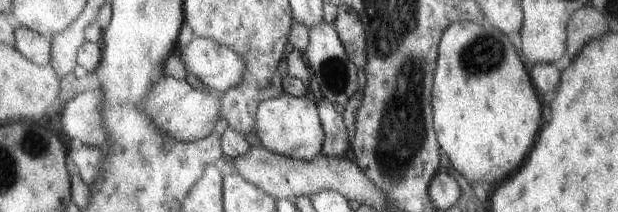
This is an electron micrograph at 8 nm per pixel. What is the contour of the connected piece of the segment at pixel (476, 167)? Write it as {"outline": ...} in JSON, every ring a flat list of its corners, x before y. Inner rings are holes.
{"outline":[[467,21,445,32,433,98,436,130,441,148,470,185,503,182,525,164,545,122,545,103,527,64,500,27]]}

